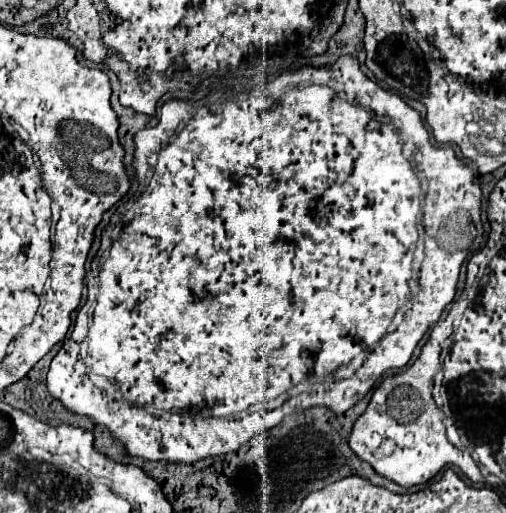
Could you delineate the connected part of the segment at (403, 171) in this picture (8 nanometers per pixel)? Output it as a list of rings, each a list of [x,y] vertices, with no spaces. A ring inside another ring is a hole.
[[[353,56],[339,58],[333,66],[329,66],[329,74],[333,76],[335,84],[339,84],[337,90],[343,92],[353,102],[357,102],[359,106],[351,106],[347,100],[339,98],[327,86],[307,86],[303,90],[291,90],[291,92],[283,94],[279,100],[245,98],[243,102],[231,100],[231,102],[223,102],[219,106],[203,106],[191,118],[191,122],[177,134],[179,124],[181,126],[185,124],[183,120],[187,116],[185,112],[189,110],[189,104],[181,102],[181,100],[169,100],[163,104],[159,124],[155,128],[145,128],[135,136],[135,146],[137,146],[135,168],[137,168],[137,176],[143,180],[149,172],[149,162],[147,162],[149,156],[159,152],[167,144],[167,140],[175,134],[171,138],[169,146],[159,152],[159,162],[155,166],[149,186],[133,202],[133,206],[123,214],[121,222],[125,226],[123,226],[121,234],[115,236],[113,246],[111,246],[111,256],[105,260],[103,270],[101,270],[101,263],[91,264],[91,272],[86,277],[87,301],[85,306],[77,312],[75,328],[73,328],[71,336],[63,342],[57,356],[53,358],[49,374],[47,374],[47,388],[49,388],[51,396],[57,398],[67,410],[77,412],[77,414],[85,414],[85,416],[93,418],[97,424],[107,426],[111,430],[113,438],[117,438],[119,442],[125,444],[129,456],[139,456],[143,460],[169,460],[169,462],[193,464],[193,462],[203,460],[207,456],[221,456],[227,452],[235,452],[239,446],[243,446],[249,438],[253,438],[261,430],[273,428],[285,416],[303,412],[311,406],[325,406],[333,412],[345,412],[351,406],[355,406],[381,380],[381,376],[385,374],[383,370],[387,370],[389,352],[405,352],[405,344],[407,346],[413,344],[417,348],[419,340],[433,326],[431,320],[435,318],[435,322],[437,322],[441,318],[441,312],[445,310],[445,306],[453,300],[461,264],[469,256],[473,238],[481,238],[481,234],[483,234],[481,188],[475,182],[471,168],[455,156],[455,150],[451,146],[431,146],[419,112],[409,108],[405,104],[405,100],[401,100],[401,96],[387,92],[379,84],[369,80],[361,72],[359,62]],[[361,106],[371,110],[377,118],[391,122],[397,128],[397,132],[393,126],[373,120],[371,112],[363,110]],[[401,148],[403,148],[407,160],[411,162],[411,166],[415,164],[415,168],[419,172],[423,172],[423,176],[427,180],[423,214],[421,214],[421,206],[419,206],[421,180],[419,180],[417,172],[411,170],[409,162],[403,158]],[[417,218],[419,218],[419,226],[423,226],[423,232],[425,232],[425,236],[423,236],[425,258],[419,243]],[[418,272],[419,292],[409,296],[409,278],[413,278]],[[409,302],[411,302],[411,308],[405,312],[399,328],[395,332],[387,334],[387,326],[391,324],[395,312]],[[359,354],[367,354],[363,366],[349,380],[335,380],[339,370],[345,368]],[[102,376],[109,380],[107,384],[102,384],[97,380],[103,378]],[[109,384],[113,386],[113,390],[117,390],[121,400],[117,400],[117,394],[111,394]],[[173,410],[181,410],[181,412],[191,410],[191,414],[181,414],[181,412],[173,412]]]

